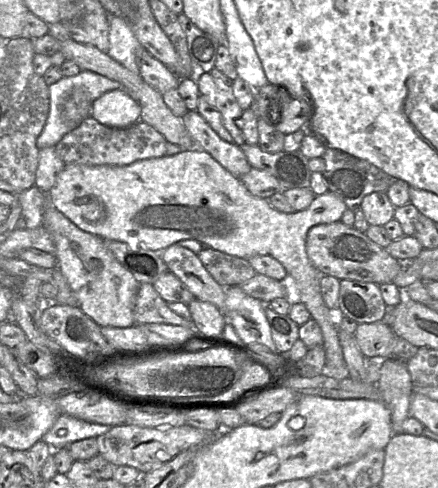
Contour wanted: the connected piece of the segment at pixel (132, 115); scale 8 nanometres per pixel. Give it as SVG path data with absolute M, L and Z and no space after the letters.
M124 88L113 89L93 100L91 115L103 125L126 128L140 120L141 108Z

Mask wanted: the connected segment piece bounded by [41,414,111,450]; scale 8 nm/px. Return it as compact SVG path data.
M60 414L41 440L52 450L58 450L79 440L97 438L110 428L108 425L90 423L67 414Z

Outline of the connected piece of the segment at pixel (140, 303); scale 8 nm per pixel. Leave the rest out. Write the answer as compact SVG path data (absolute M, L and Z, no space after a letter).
M140 283L134 306L134 325L149 323L171 324L194 328L191 320L187 320L169 307L159 296L152 284Z

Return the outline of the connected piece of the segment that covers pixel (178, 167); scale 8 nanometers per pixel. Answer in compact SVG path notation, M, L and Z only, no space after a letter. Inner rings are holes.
M184 150L175 155L137 160L123 166L65 164L48 192L48 198L54 207L79 229L104 240L116 240L131 246L162 251L181 240L196 239L205 246L232 256L247 259L255 255L272 256L294 279L300 291L300 302L305 304L310 316L321 328L325 350L322 374L337 380L349 376L339 342L336 315L334 317L334 312L326 306L321 294L320 280L324 274L311 263L306 252L306 237L310 228L340 221L347 209L346 204L333 193L327 191L315 196L306 209L292 213L280 212L270 205L268 199L249 192L239 178L227 171L208 152Z

